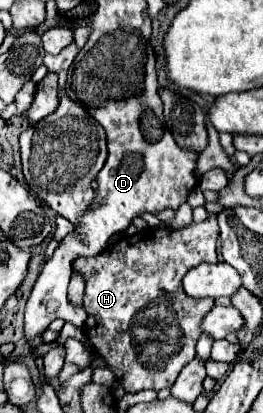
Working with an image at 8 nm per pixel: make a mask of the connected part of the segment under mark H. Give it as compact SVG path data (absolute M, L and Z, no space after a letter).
M209 214L201 224L189 224L187 228L147 228L135 236L125 236L115 244L107 246L93 258L73 260L73 272L81 274L87 282L85 288L85 334L95 352L107 360L115 378L123 384L125 392L139 392L151 388L155 392L171 388L181 368L195 358L195 344L201 336L199 320L207 310L213 308L213 300L195 300L185 294L181 280L187 270L203 264L217 262L217 240L219 224L217 216Z

